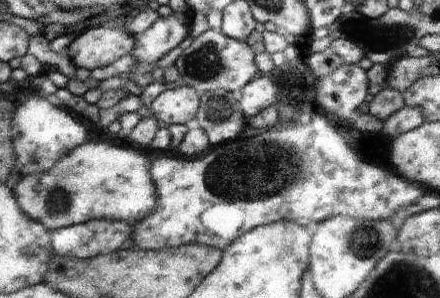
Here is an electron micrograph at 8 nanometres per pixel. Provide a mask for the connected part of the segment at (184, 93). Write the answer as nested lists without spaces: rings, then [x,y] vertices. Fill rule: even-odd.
[[[188,85],[166,89],[152,102],[150,110],[156,120],[164,124],[185,124],[194,118],[201,104],[200,94]]]

